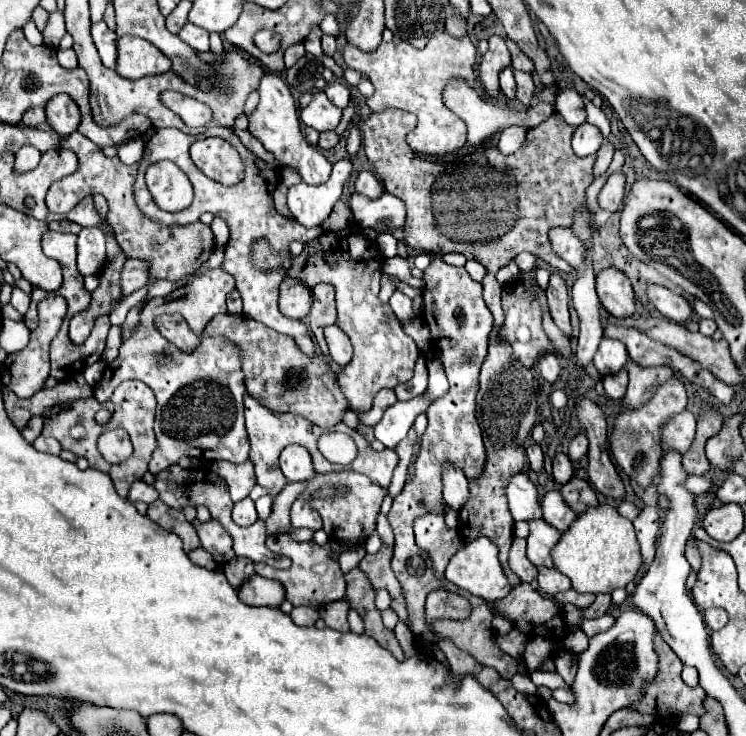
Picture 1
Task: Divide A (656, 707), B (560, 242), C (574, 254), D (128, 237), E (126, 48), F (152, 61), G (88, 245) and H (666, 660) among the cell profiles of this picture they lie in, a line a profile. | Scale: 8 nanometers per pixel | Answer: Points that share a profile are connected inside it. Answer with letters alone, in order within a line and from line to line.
A H
B C
D
E F
G

